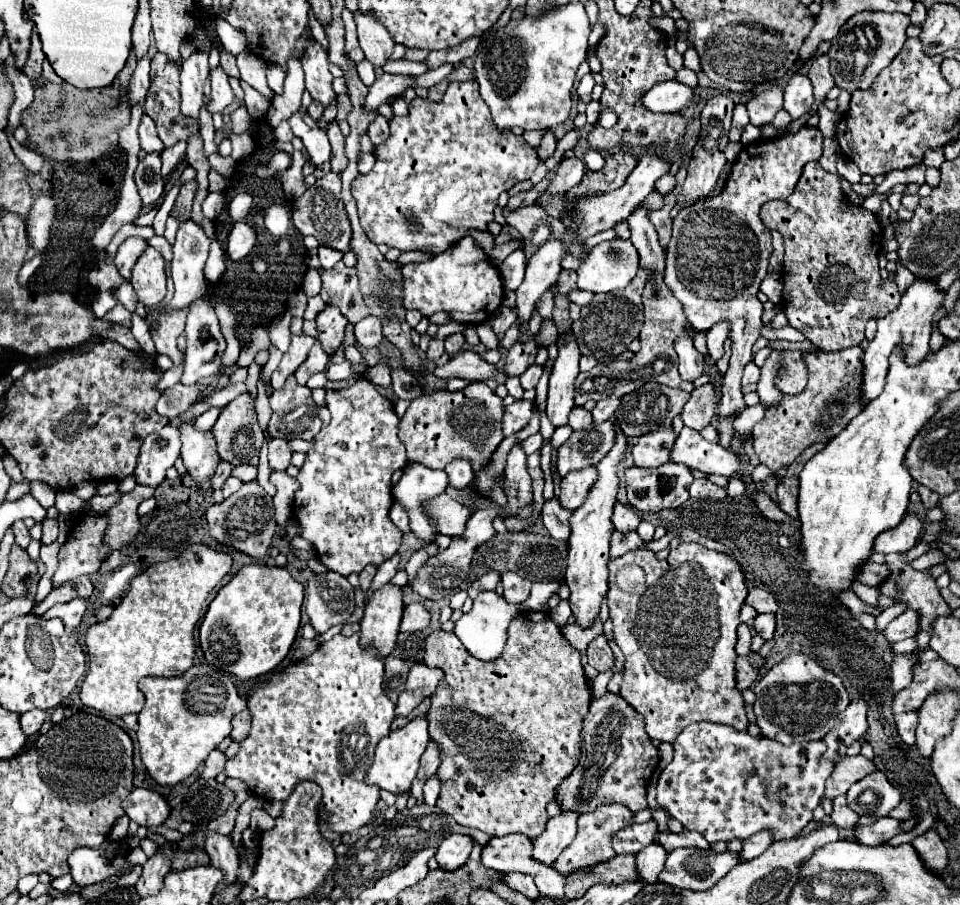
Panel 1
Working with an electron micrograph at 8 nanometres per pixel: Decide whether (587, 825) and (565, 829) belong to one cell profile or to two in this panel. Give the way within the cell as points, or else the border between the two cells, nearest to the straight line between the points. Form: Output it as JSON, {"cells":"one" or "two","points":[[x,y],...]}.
{"cells":"two","points":[[552,866],[554,861],[562,854],[562,851],[565,851],[570,846],[570,843],[574,841],[575,836],[578,834],[579,815]]}

